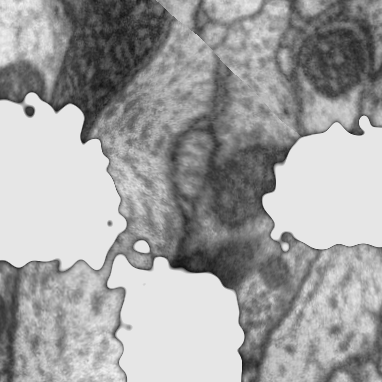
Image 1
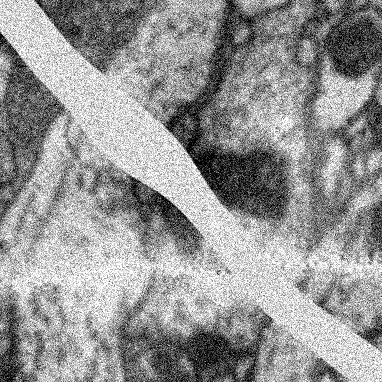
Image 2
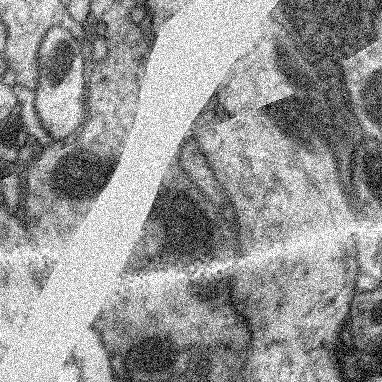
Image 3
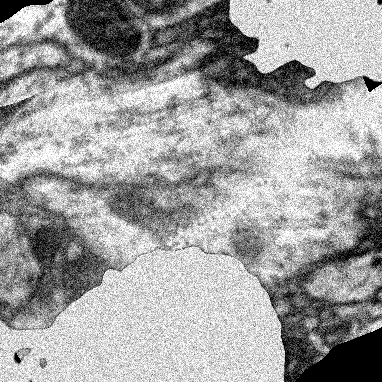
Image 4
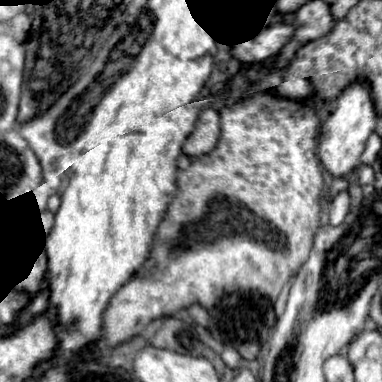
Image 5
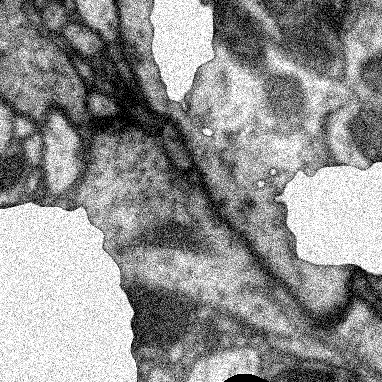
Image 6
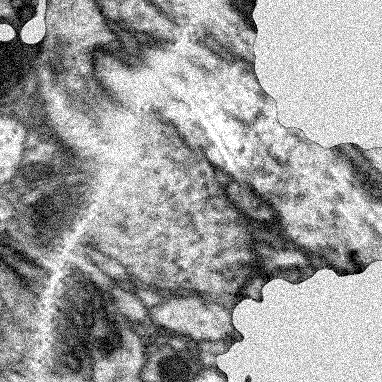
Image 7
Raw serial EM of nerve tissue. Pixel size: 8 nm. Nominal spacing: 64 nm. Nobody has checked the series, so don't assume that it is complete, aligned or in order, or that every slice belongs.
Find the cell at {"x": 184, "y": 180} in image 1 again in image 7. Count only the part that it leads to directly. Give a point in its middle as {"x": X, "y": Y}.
{"x": 256, "y": 210}

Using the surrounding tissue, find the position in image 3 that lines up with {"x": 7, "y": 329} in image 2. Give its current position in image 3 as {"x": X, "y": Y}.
{"x": 358, "y": 328}

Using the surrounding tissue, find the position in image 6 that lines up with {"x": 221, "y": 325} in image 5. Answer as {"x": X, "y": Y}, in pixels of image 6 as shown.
{"x": 183, "y": 328}

